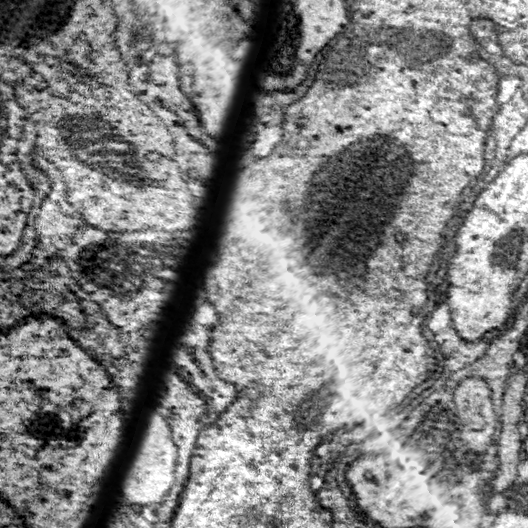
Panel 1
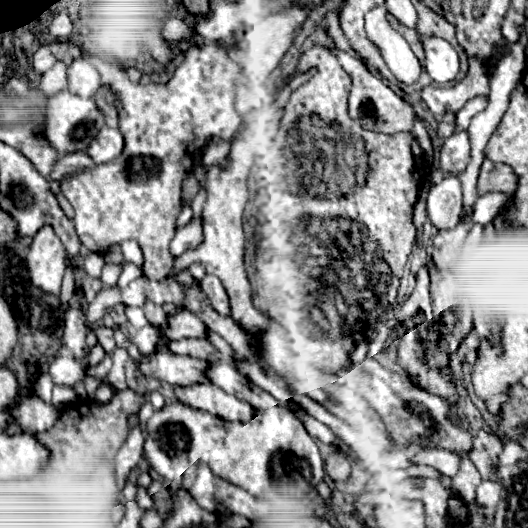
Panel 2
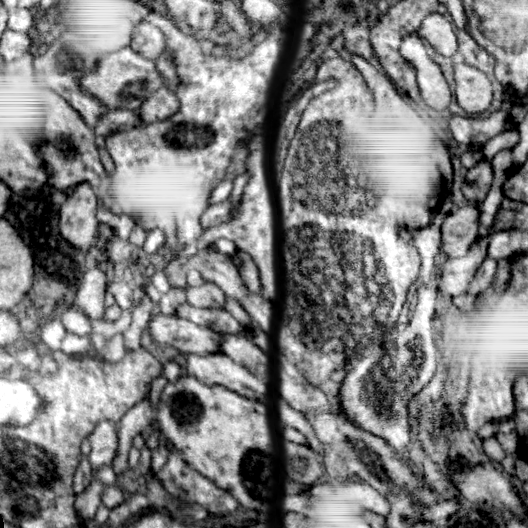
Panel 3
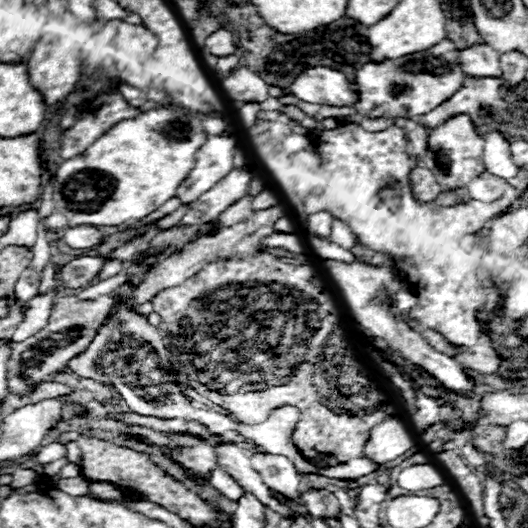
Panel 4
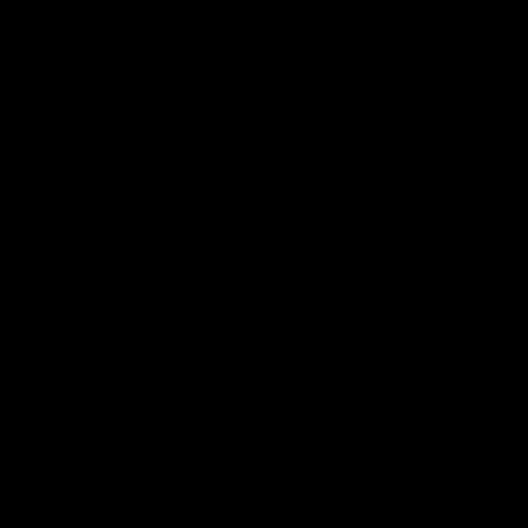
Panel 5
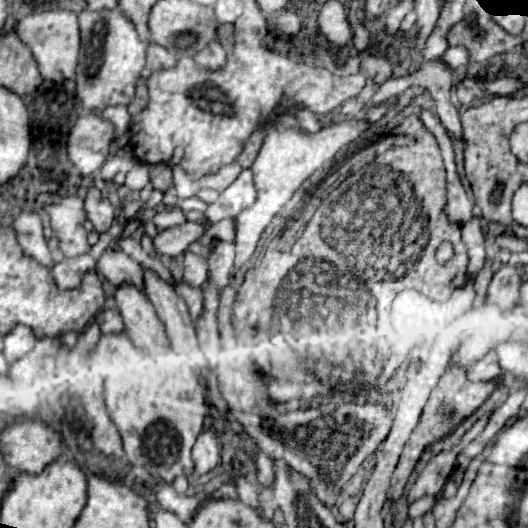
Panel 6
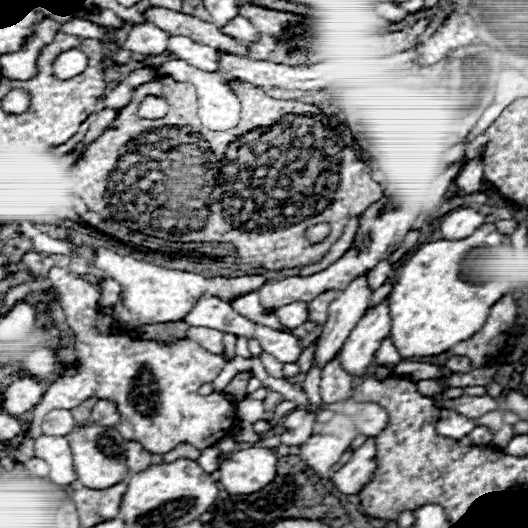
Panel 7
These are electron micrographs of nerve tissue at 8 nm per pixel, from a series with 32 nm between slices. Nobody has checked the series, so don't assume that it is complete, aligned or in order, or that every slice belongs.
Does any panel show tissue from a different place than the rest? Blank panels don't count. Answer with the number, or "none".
1

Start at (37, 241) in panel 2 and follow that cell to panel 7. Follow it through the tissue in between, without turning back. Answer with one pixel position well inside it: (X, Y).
(248, 471)

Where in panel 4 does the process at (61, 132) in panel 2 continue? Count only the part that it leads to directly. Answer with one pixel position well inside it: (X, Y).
(455, 155)

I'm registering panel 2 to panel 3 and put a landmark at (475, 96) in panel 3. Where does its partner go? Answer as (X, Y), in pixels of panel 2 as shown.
(441, 65)

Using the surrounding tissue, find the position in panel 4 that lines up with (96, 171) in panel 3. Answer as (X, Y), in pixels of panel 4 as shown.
(370, 113)

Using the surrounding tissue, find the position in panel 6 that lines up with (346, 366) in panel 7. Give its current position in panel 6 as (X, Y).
(124, 282)

